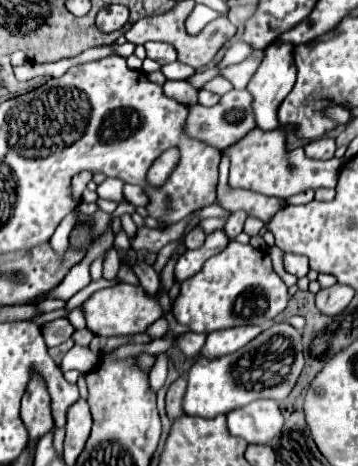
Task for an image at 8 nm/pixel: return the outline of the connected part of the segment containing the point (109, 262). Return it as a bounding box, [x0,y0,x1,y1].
[103,248,121,280]

